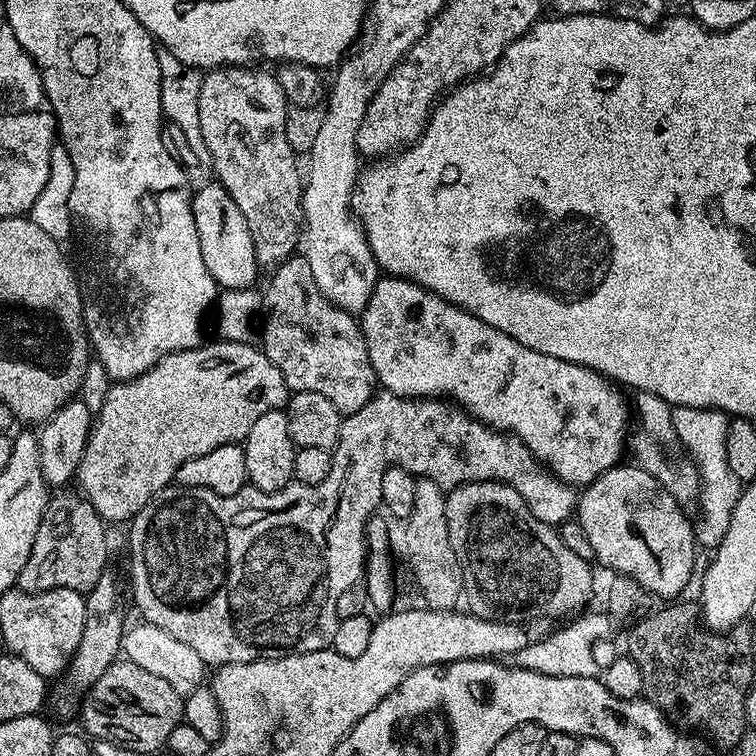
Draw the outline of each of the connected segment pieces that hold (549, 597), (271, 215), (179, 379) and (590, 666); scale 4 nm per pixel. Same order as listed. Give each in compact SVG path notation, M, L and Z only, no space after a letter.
M497 480L470 482L451 489L444 501L446 526L450 526L450 546L454 546L460 559L464 575L463 599L466 604L468 600L466 608L471 615L483 620L503 620L508 614L504 612L545 612L563 621L589 607L593 565L578 558L578 554L562 542L559 531L553 525L538 522L538 518L530 514L530 506L522 502L522 494L518 494L518 490Z
M225 66L223 68L218 68L212 71L209 71L207 75L205 75L201 82L201 93L198 97L198 113L199 113L199 125L202 128L202 137L203 141L206 144L206 147L210 154L212 155L210 161L210 168L213 168L216 171L215 179L218 183L226 189L226 191L230 194L230 198L234 198L234 202L238 202L238 210L242 210L242 214L246 214L246 222L250 226L250 234L254 238L254 246L256 247L256 261L262 266L268 266L268 264L272 264L271 266L279 266L284 263L285 260L288 259L289 256L293 255L297 251L298 241L302 236L302 229L304 226L304 211L302 210L302 206L300 205L300 193L302 191L302 168L296 165L296 160L298 160L297 153L292 151L292 147L290 146L290 142L286 142L286 118L288 117L288 109L290 107L287 98L283 94L282 86L279 85L277 77L273 75L272 72L256 72L260 70L253 70L248 66Z
M223 338L217 341L217 344L204 342L199 348L171 352L133 380L113 383L110 394L106 394L102 410L95 413L74 480L80 483L79 491L84 499L90 501L109 525L131 521L175 481L182 462L210 454L210 450L218 450L218 446L240 444L262 414L279 412L287 405L290 389L278 366L266 358L263 350L252 342L239 344Z
M585 611L583 614L569 619L567 623L560 626L565 626L565 628L558 629L557 632L538 641L537 644L536 641L528 643L525 648L510 657L511 663L518 668L534 670L551 676L599 677L602 669L598 666L598 661L594 659L594 642L613 639L612 624L614 624L614 620L607 611L592 611Z

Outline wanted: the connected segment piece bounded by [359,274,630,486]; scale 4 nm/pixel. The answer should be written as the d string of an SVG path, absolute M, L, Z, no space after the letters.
M391 274L381 275L374 286L374 294L370 294L370 302L366 302L366 310L359 317L360 328L364 331L366 350L370 354L370 362L374 366L379 387L386 392L393 392L399 396L413 398L443 398L464 409L475 420L481 420L489 428L497 432L506 432L510 436L517 436L524 445L538 458L541 464L549 468L564 484L573 486L587 486L593 484L606 470L617 467L626 452L626 441L630 436L630 404L624 401L625 393L607 376L574 362L566 362L562 358L550 358L550 354L538 354L538 350L530 350L530 346L522 346L510 334L502 334L494 326L482 322L482 318L474 318L472 312L462 310L457 304L451 304L435 296L430 290L418 286L414 280L403 280L401 276Z

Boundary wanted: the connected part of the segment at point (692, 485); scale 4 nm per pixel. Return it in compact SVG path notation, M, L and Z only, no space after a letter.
M636 392L634 400L634 431L630 436L630 456L635 467L646 470L681 506L695 501L700 494L700 471L692 457L684 451L672 417L673 405L649 392Z

